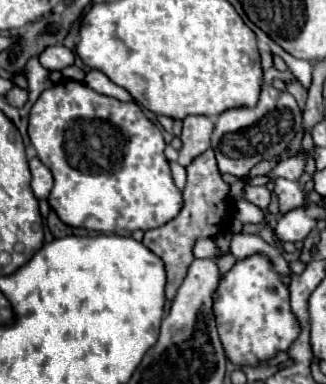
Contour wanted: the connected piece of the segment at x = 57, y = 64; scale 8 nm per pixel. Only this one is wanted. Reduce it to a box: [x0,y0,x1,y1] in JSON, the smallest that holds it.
[39,46,75,72]

